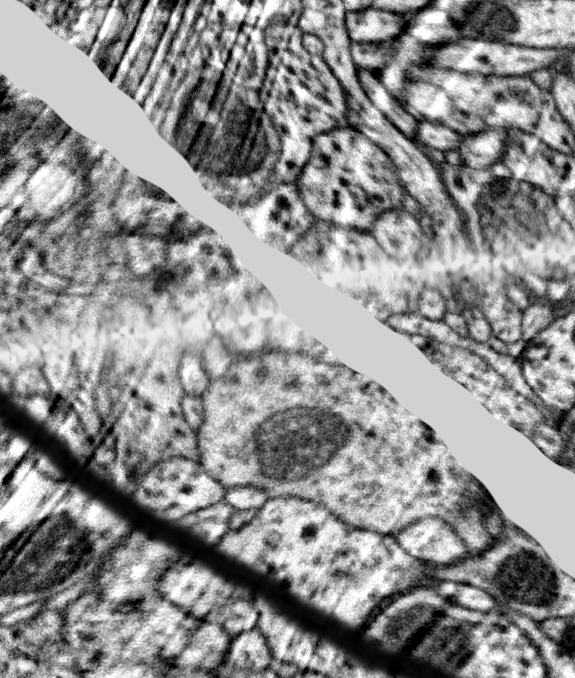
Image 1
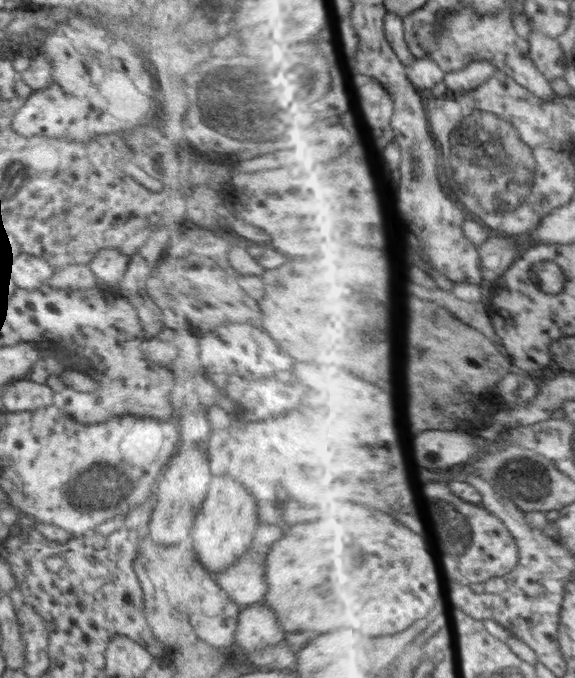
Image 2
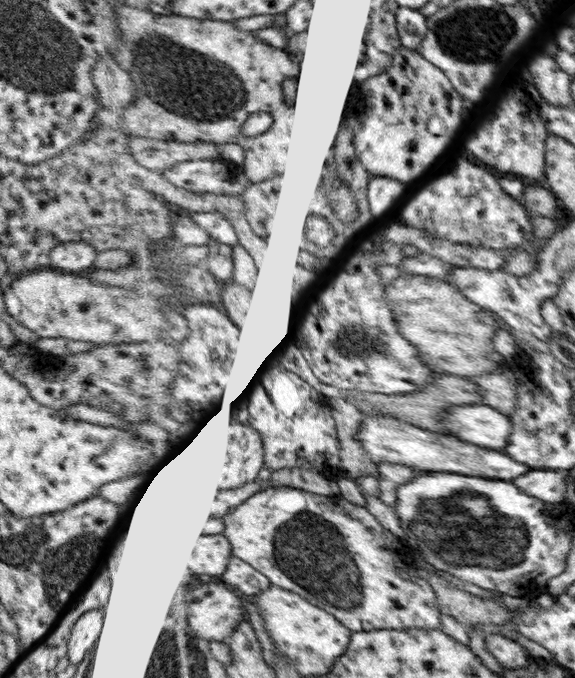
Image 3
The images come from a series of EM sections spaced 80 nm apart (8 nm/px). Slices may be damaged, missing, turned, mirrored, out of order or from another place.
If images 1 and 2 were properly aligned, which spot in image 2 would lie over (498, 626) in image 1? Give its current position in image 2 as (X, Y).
(484, 516)

